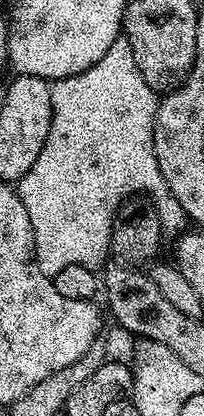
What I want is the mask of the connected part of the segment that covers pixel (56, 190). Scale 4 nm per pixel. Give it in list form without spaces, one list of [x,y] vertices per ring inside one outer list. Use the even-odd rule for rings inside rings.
[[[124,37],[112,41],[108,53],[104,53],[104,57],[100,57],[92,69],[84,69],[84,73],[72,77],[53,80],[50,92],[52,129],[48,129],[48,141],[44,141],[44,149],[40,149],[40,157],[36,157],[32,169],[28,169],[28,173],[24,173],[24,177],[16,184],[20,201],[24,209],[28,209],[28,221],[32,221],[34,260],[38,262],[40,273],[52,277],[68,265],[101,268],[111,254],[114,214],[125,199],[153,199],[163,232],[181,232],[188,223],[186,210],[170,193],[154,152],[154,122],[160,99],[148,81],[140,77],[130,42]]]

